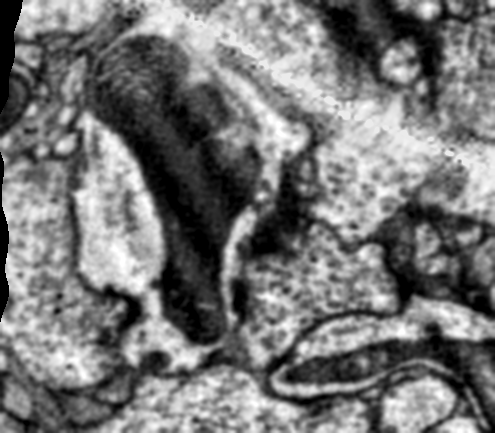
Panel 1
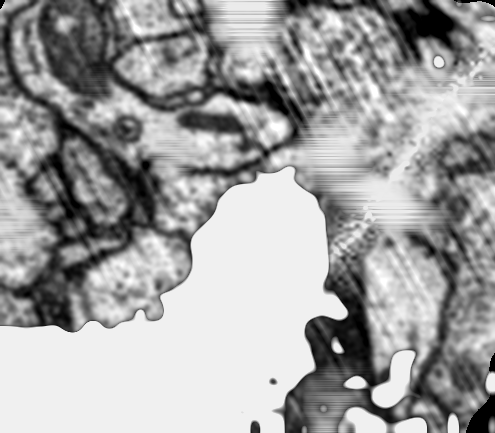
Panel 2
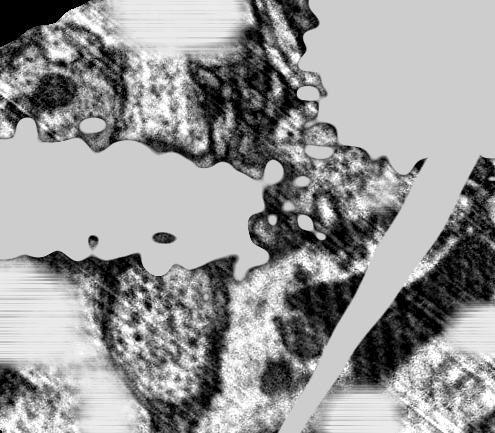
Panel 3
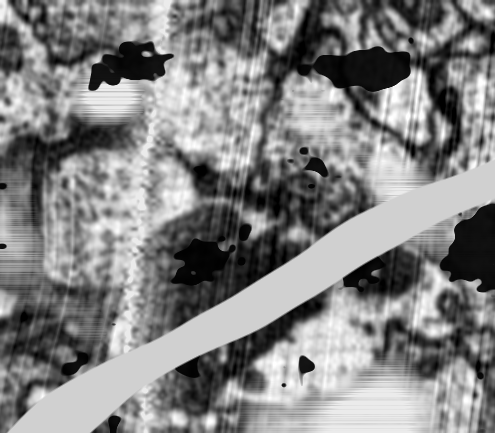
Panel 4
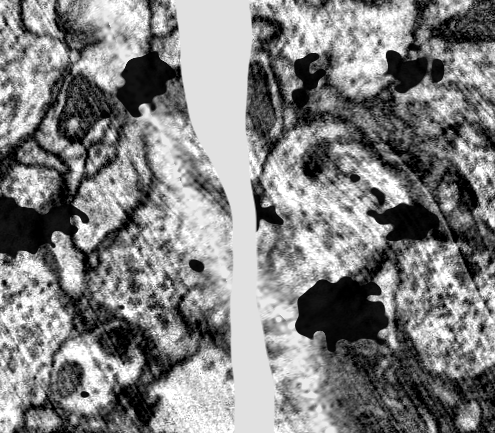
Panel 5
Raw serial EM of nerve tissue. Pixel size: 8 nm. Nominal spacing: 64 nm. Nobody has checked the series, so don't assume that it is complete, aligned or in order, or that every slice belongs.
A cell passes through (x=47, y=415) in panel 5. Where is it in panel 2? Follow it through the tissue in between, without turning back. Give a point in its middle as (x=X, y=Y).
(x=460, y=152)

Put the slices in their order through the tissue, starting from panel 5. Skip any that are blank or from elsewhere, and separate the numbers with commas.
5, 4, 2, 1, 3

